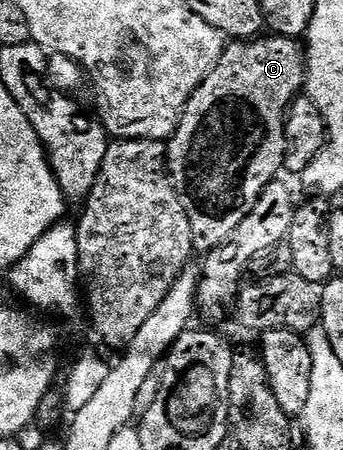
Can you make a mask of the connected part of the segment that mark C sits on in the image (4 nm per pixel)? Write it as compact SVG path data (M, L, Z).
M260 35L249 41L235 41L219 57L219 62L211 69L211 74L192 91L191 97L186 98L182 106L183 118L178 118L175 132L166 142L167 146L167 171L175 182L183 200L185 211L189 215L189 227L193 231L193 246L203 253L210 254L218 250L230 237L235 234L237 227L241 227L243 220L250 213L255 212L257 199L265 191L270 181L280 176L279 172L285 169L285 114L290 110L292 101L300 96L305 89L305 49L296 38L280 37L278 35Z

